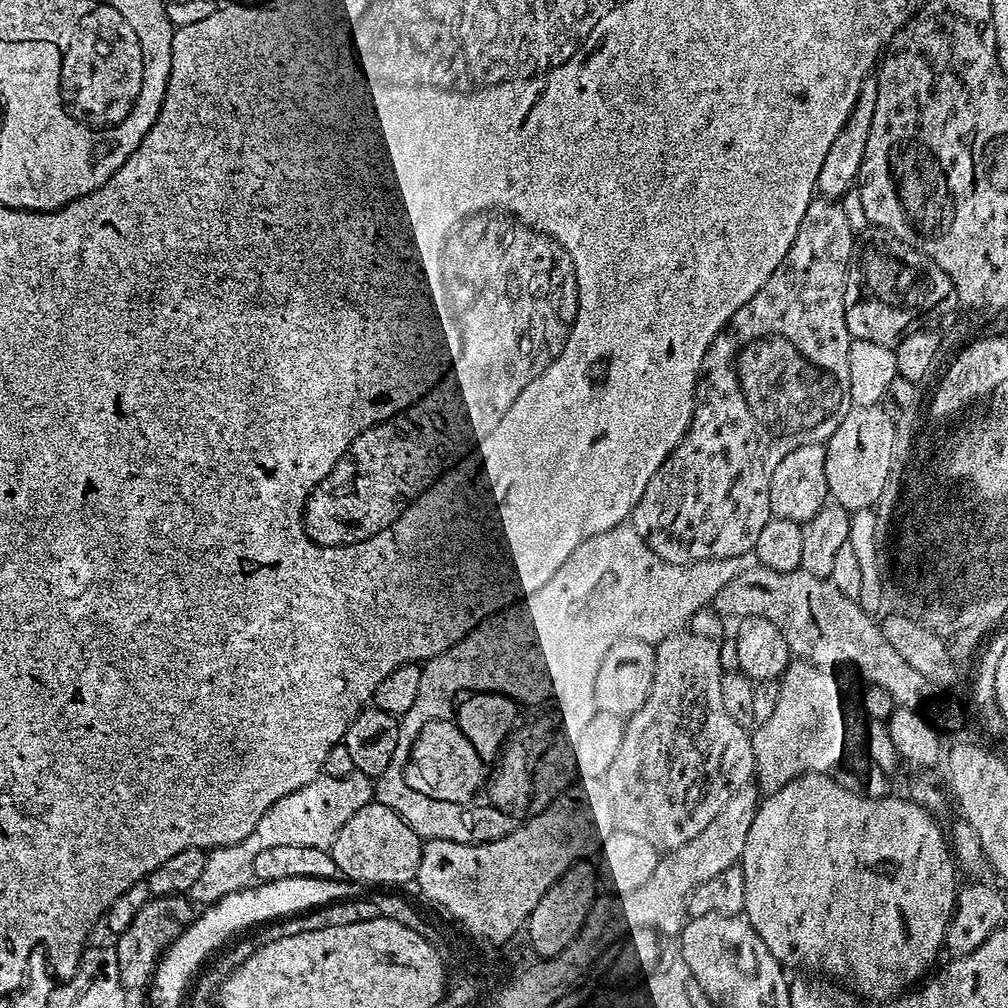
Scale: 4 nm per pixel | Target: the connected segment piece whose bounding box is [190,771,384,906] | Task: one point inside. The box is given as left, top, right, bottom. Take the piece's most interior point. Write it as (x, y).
(312, 816)

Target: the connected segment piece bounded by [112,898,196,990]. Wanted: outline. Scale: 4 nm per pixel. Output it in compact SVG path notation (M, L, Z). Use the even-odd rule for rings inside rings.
M174 898L169 902L149 902L140 908L130 926L115 937L116 941L112 946L117 955L119 978L125 989L143 989L151 983L160 957L171 947L173 941L180 937L186 925L191 923L195 916L195 907L184 898Z

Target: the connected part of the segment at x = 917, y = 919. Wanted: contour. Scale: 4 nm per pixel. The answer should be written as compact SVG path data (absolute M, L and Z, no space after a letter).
M808 772L805 776L795 776L790 782L786 782L786 786L782 786L782 790L767 793L759 801L754 822L750 822L750 834L746 834L746 846L742 850L739 862L746 878L743 915L748 925L758 934L758 938L766 942L766 950L774 954L778 963L785 969L796 968L792 970L831 978L869 1001L870 999L891 1001L901 992L911 989L929 971L927 968L935 962L936 955L944 948L944 935L956 905L958 891L958 883L956 884L958 865L946 839L945 829L943 832L936 825L937 817L911 799L895 800L894 796L889 794L881 796L878 800L869 796L859 796L846 790L846 786L842 786L831 775L823 772Z

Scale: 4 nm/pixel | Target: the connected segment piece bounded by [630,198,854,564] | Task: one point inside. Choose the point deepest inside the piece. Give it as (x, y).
(777, 376)

